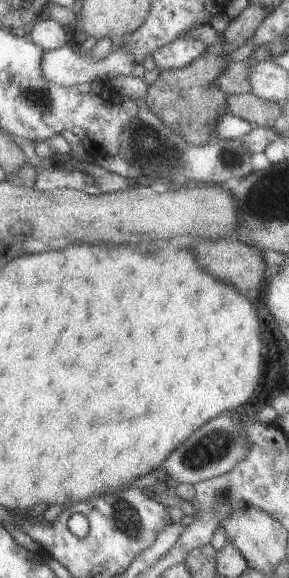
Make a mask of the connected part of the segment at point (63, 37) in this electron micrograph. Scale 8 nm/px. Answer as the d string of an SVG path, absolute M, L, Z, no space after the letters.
M53 19L35 21L27 29L25 37L40 46L42 51L58 49L73 43L72 32Z

